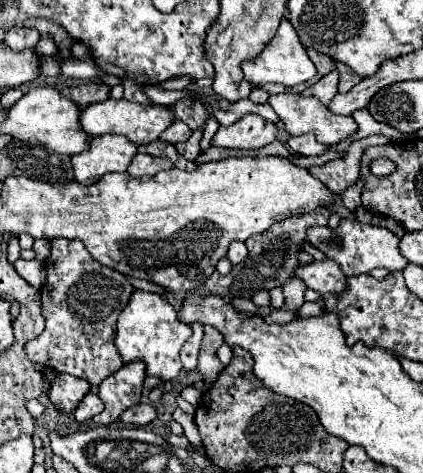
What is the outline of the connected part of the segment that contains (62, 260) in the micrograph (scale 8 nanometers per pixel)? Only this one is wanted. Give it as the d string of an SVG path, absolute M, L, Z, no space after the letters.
M51 239L51 255L45 259L45 269L47 283L41 289L45 331L25 345L25 353L33 363L87 379L97 387L123 365L115 347L115 323L133 287L125 275L95 261L81 241Z

